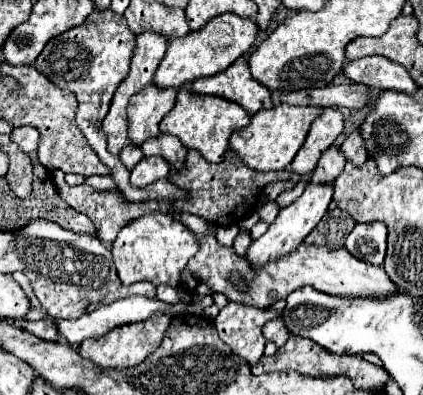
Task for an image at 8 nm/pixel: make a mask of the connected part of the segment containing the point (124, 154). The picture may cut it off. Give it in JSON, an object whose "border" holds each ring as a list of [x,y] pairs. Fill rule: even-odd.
{"border":[[[127,144],[127,146],[121,150],[119,158],[121,158],[121,162],[127,166],[127,170],[131,170],[131,168],[135,168],[135,164],[143,158],[143,152],[141,152],[141,148],[135,146],[135,144]]]}

